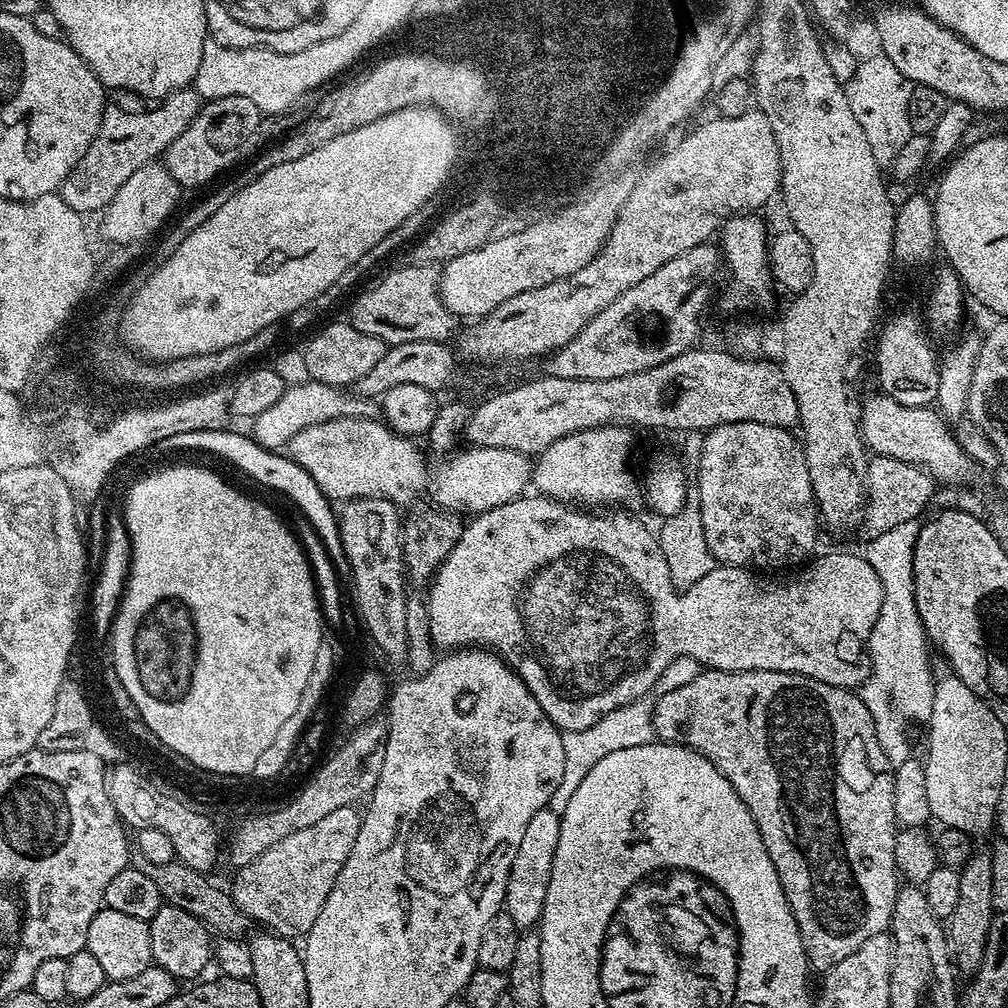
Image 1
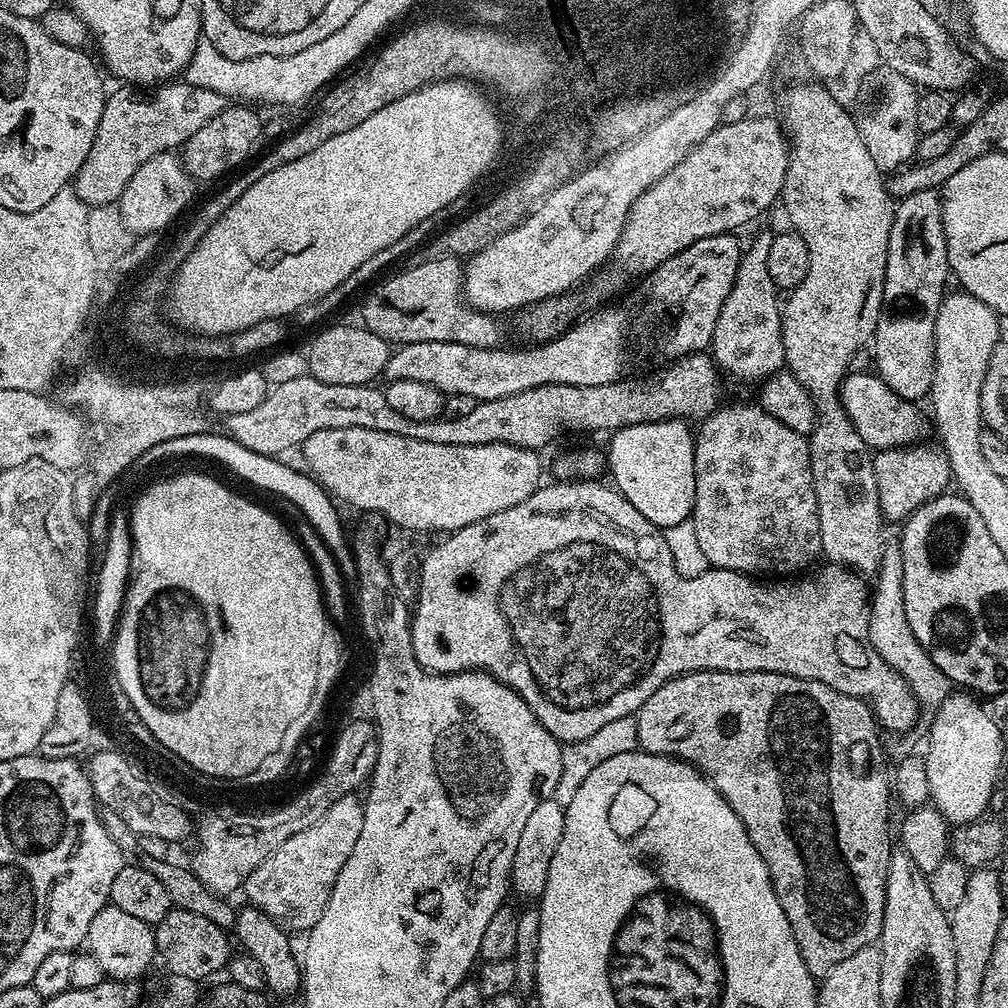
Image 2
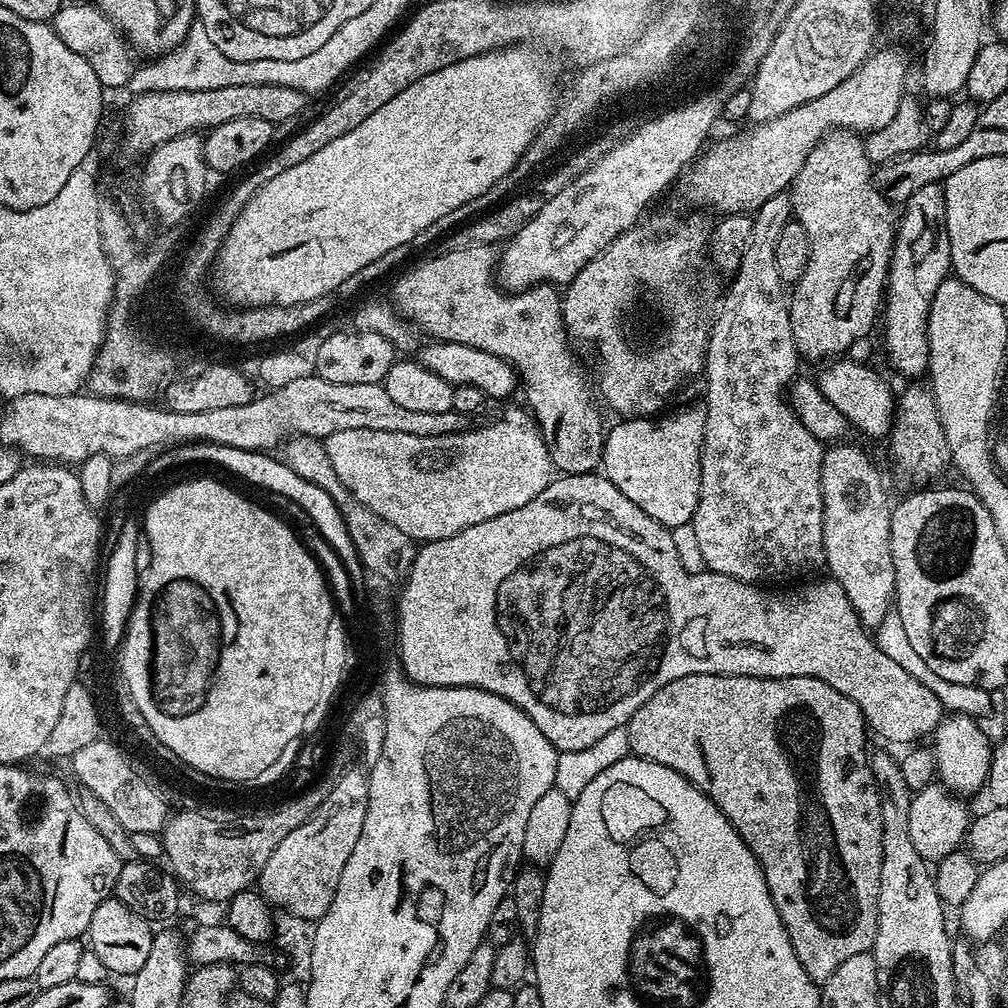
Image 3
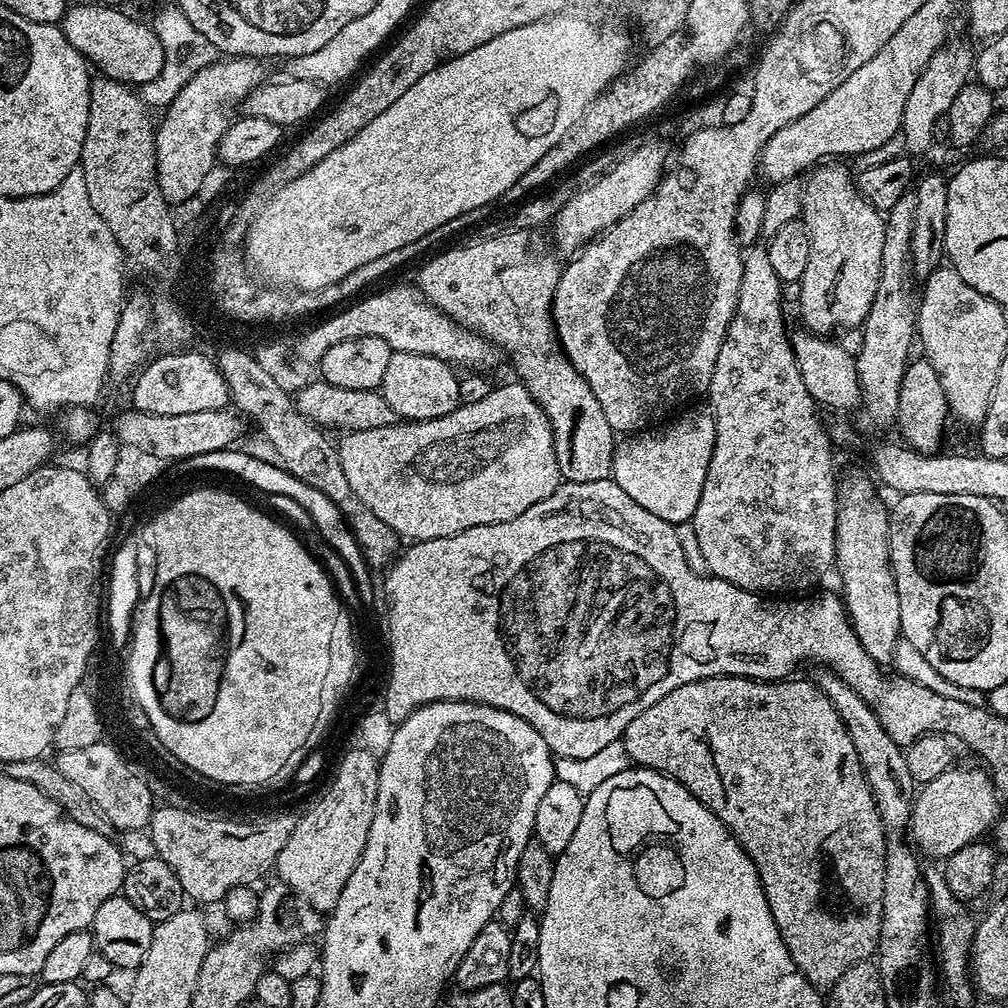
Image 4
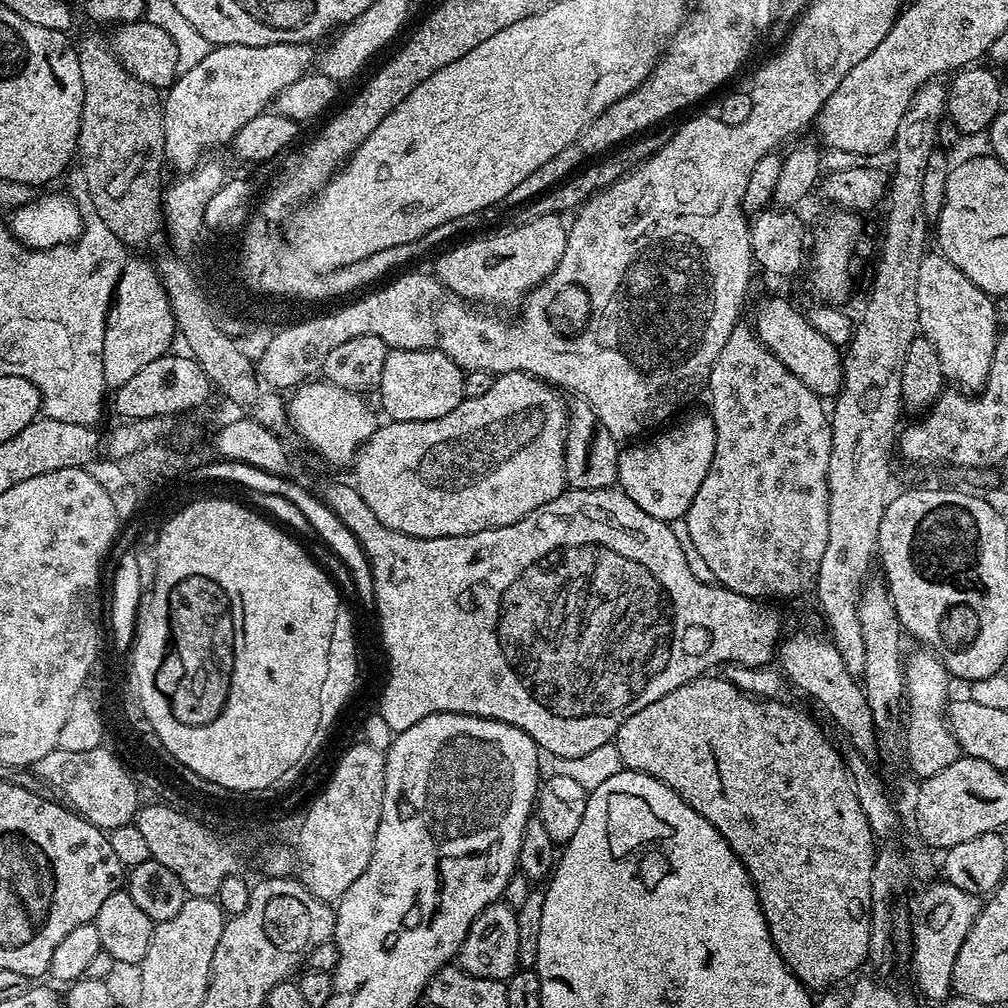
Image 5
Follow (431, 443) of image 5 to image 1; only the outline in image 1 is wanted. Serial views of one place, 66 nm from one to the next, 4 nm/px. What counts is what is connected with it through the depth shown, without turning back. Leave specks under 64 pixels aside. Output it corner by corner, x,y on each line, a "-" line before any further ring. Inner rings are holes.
334,418
300,430
286,445
286,452
333,502
380,497
404,506
416,502
411,500
428,488
428,464
416,444
415,439
397,436
376,418
-
465,447
445,462
436,478
441,505
458,514
479,514
525,495
529,487
533,461
518,450

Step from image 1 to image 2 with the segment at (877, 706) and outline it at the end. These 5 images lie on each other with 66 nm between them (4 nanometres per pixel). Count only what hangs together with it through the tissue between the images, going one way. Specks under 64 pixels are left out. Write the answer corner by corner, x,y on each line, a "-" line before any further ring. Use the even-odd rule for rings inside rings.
897,543
885,545
880,559
880,568
876,573
878,582
874,584
871,599
871,618
868,637
878,654
896,672
902,674
910,685
916,699
923,709
930,712
940,707
942,701
951,693
952,683
946,678
929,655
922,649
906,617
905,598
902,591
902,556

